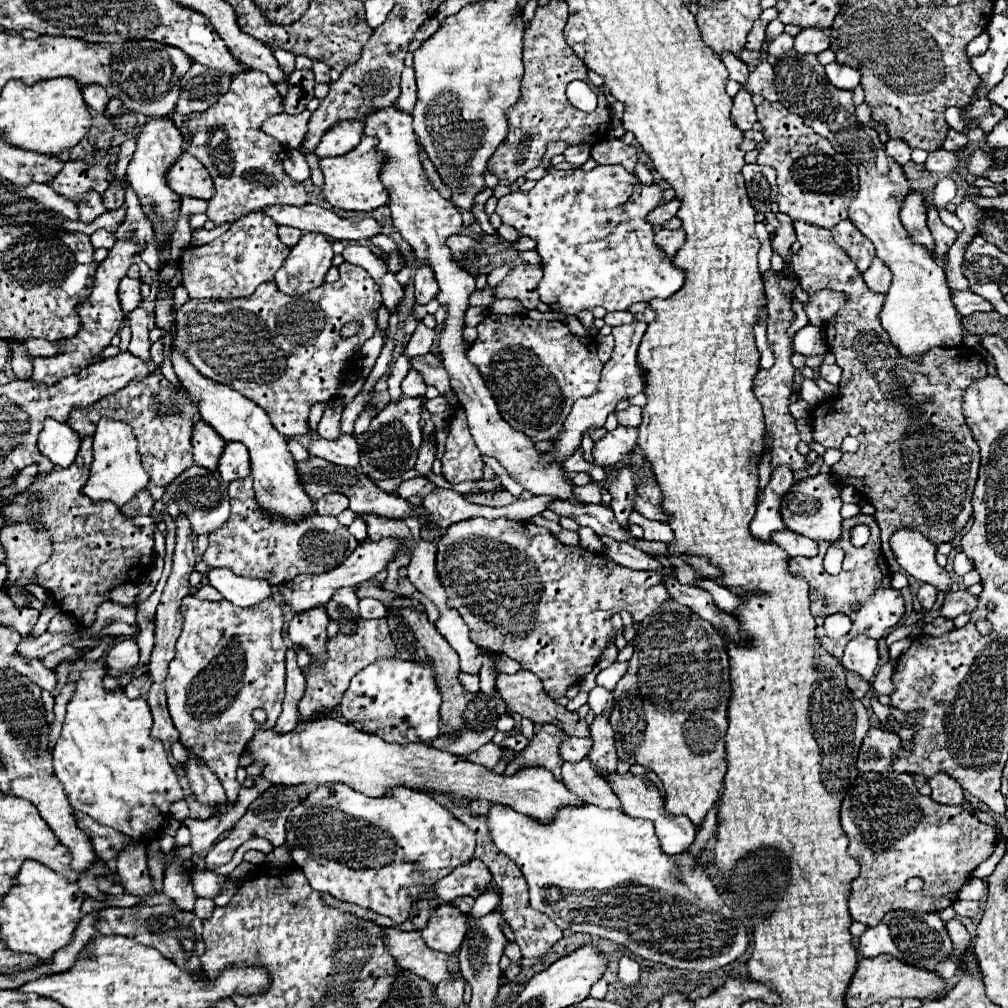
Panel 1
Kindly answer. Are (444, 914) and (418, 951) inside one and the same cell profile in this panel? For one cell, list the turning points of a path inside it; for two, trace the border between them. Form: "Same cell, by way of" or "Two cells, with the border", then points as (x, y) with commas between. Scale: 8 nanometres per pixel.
Two cells, with the border (420, 930), (428, 948), (451, 955), (458, 952)

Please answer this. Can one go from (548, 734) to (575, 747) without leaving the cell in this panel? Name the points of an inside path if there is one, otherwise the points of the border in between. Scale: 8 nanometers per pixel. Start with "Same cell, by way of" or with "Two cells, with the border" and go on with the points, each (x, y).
Two cells, with the border (563, 761), (559, 753), (560, 744), (562, 744), (562, 742), (569, 737)

